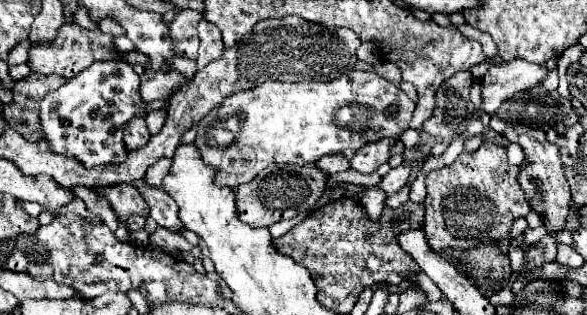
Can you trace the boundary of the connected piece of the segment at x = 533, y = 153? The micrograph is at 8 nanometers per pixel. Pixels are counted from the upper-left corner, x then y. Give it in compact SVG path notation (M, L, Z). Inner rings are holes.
M498 115L492 117L490 127L500 133L502 137L506 137L512 143L520 143L524 149L526 159L530 161L530 165L526 165L522 169L522 175L518 175L522 189L526 191L526 197L530 199L530 203L534 203L534 211L544 213L546 221L544 225L550 231L560 231L564 229L566 223L566 215L568 215L568 205L570 205L570 185L564 177L564 167L562 167L562 159L560 159L560 149L554 147L554 143L550 143L546 139L546 131L528 123L520 123L520 121L508 121L508 119L500 119Z

